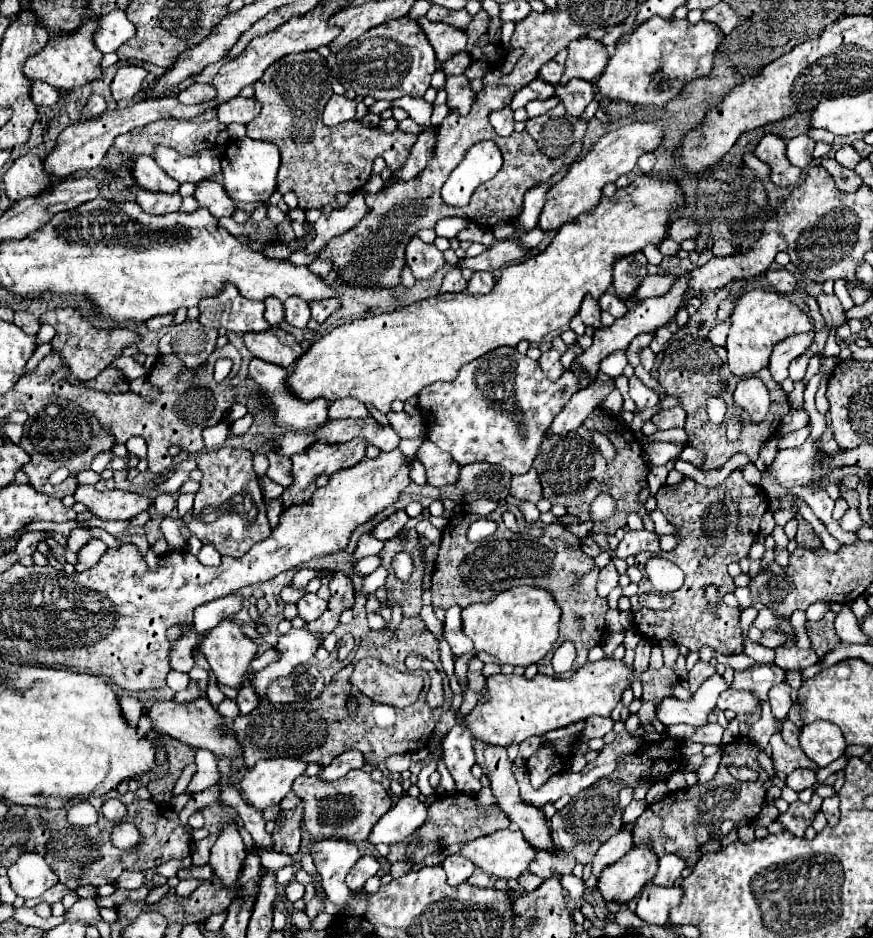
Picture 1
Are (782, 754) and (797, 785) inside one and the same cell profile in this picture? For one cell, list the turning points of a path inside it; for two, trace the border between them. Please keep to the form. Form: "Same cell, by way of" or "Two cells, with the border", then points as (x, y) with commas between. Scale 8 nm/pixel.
Two cells, with the border (784, 777), (793, 772), (794, 769), (800, 767), (810, 768), (811, 770), (816, 771)

